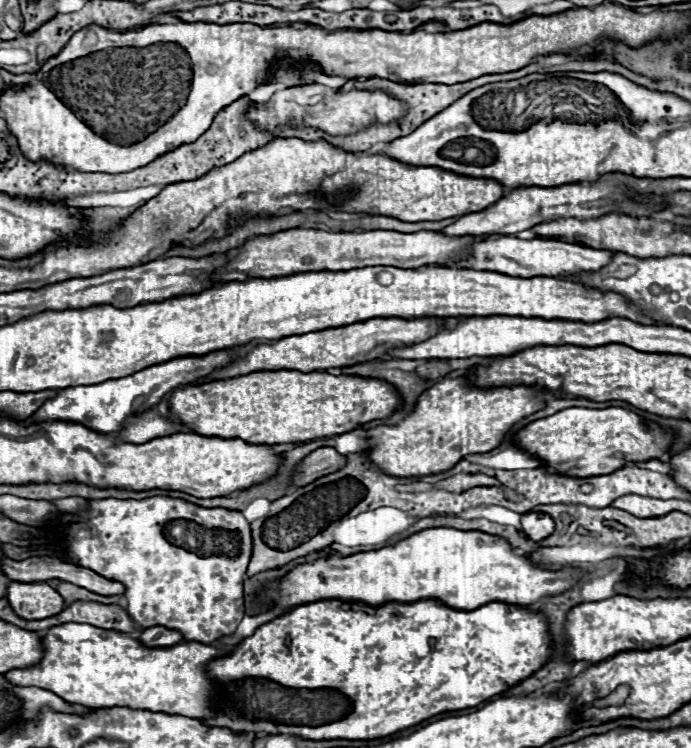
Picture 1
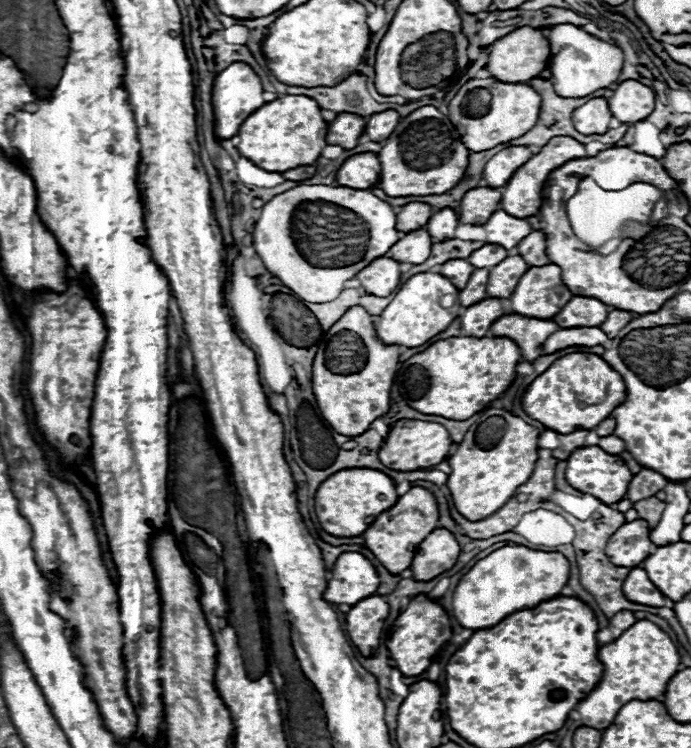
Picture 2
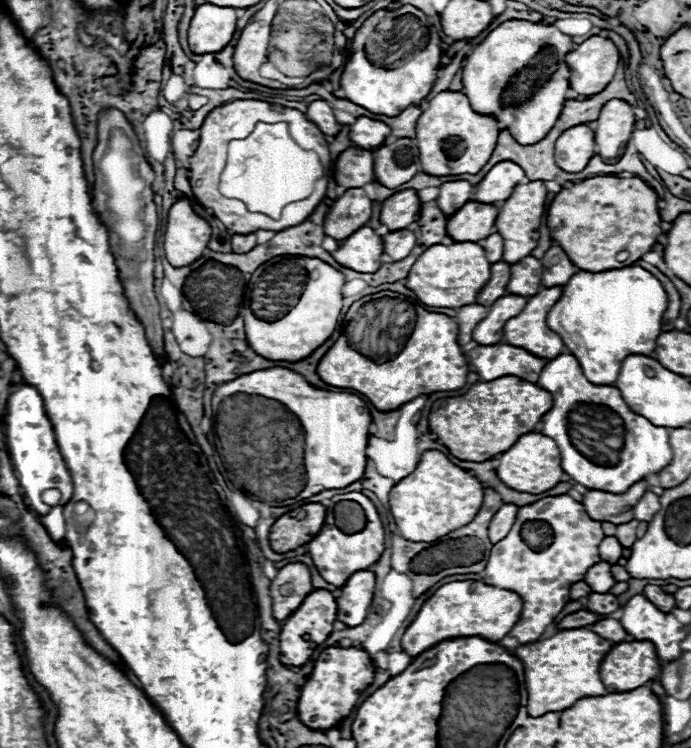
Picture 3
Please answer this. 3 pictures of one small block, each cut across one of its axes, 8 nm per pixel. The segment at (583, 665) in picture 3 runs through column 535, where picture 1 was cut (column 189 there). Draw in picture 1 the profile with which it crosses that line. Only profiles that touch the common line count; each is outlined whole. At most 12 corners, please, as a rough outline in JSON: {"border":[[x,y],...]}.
{"border":[[90,624],[52,626],[38,664],[4,674],[84,706],[206,718],[226,654],[146,648]]}

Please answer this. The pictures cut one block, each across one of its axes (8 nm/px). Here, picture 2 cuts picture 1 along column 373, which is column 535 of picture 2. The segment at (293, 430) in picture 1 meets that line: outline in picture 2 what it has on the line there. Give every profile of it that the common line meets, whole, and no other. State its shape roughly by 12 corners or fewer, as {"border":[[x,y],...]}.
{"border":[[596,354],[558,358],[522,410],[568,434],[596,428],[624,380]]}

